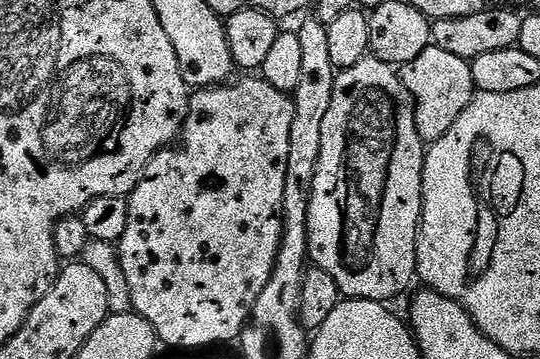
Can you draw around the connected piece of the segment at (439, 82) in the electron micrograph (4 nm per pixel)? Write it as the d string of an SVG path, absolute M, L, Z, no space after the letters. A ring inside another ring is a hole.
M434 43L425 51L421 51L417 59L402 66L401 76L403 86L410 91L412 99L415 100L417 131L425 143L441 139L441 135L445 135L449 127L453 127L453 123L461 119L461 111L469 107L477 92L469 62L452 55L450 51L441 51L441 47Z

